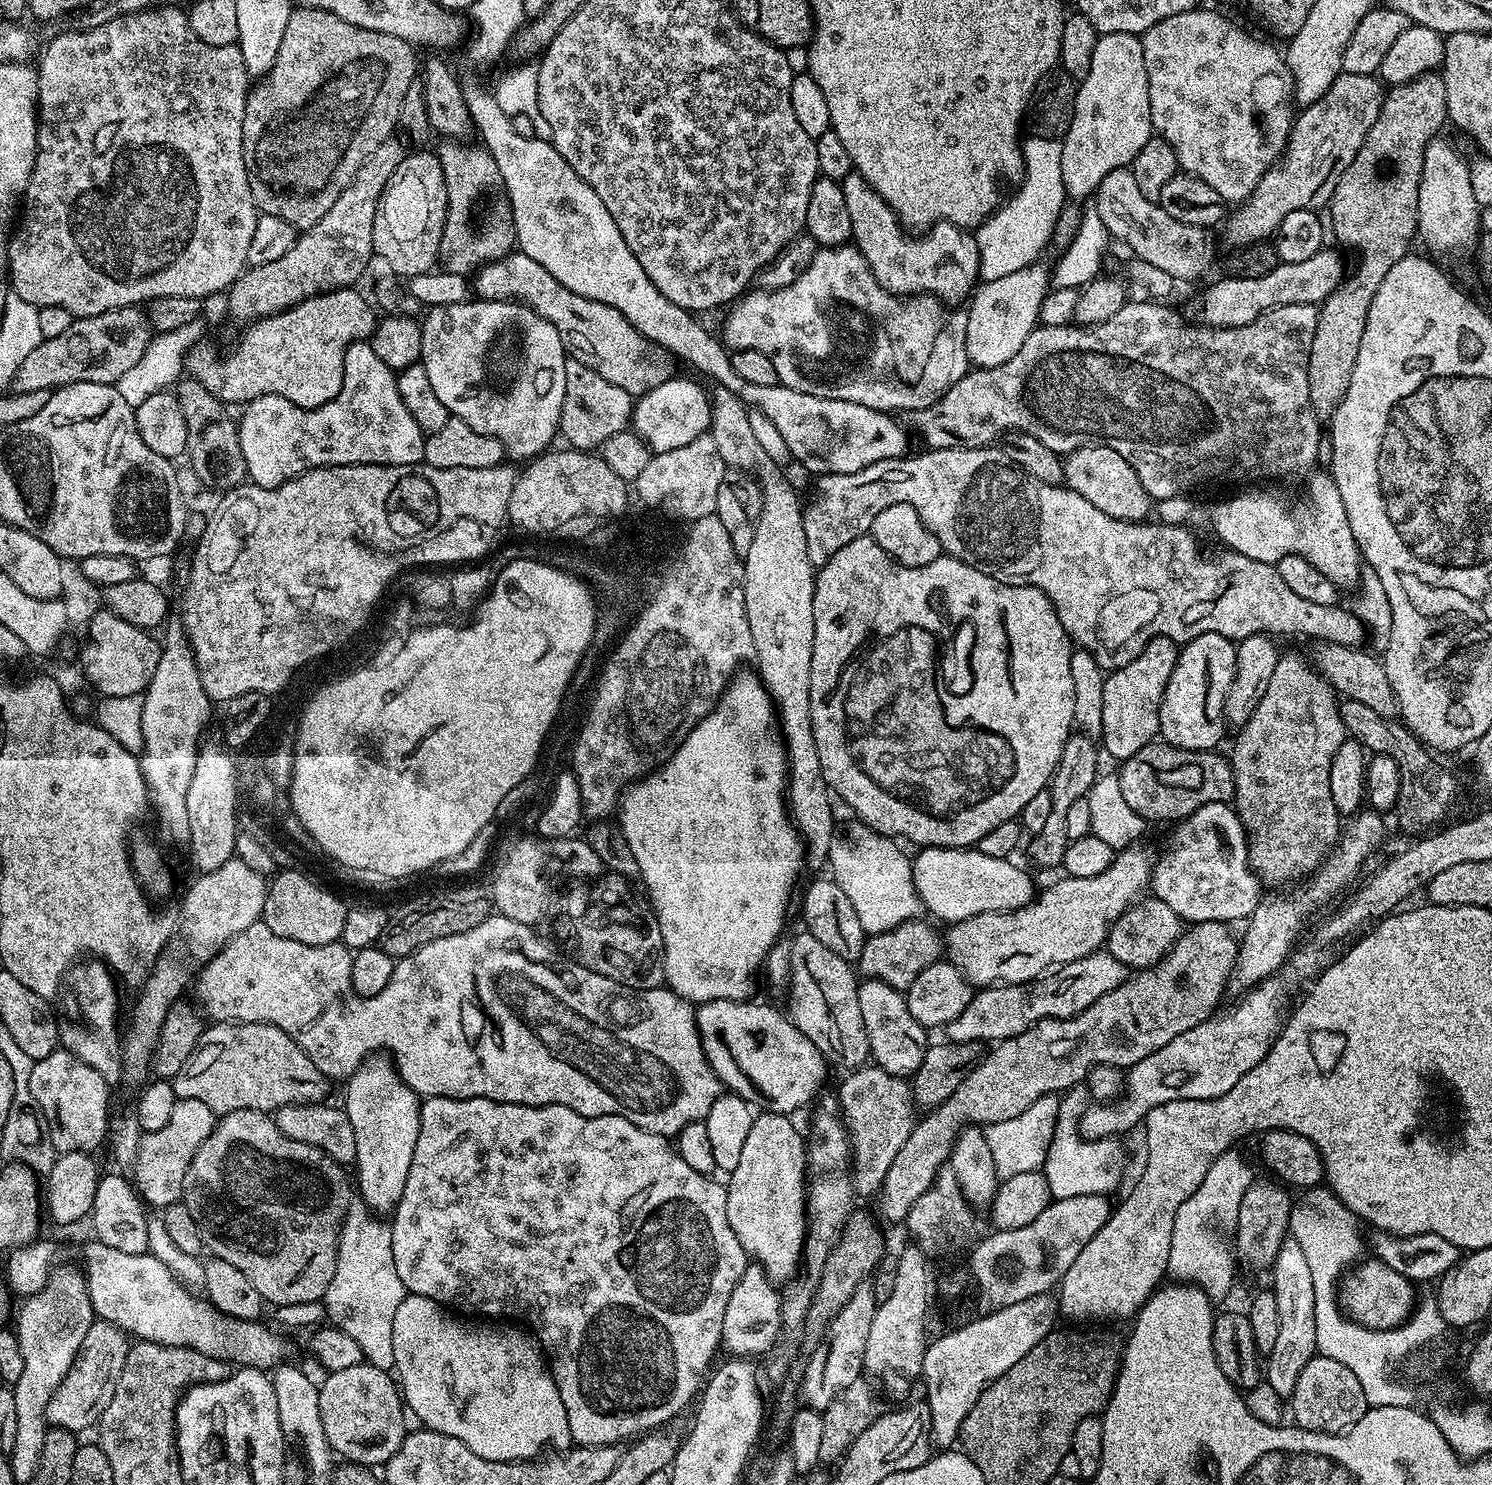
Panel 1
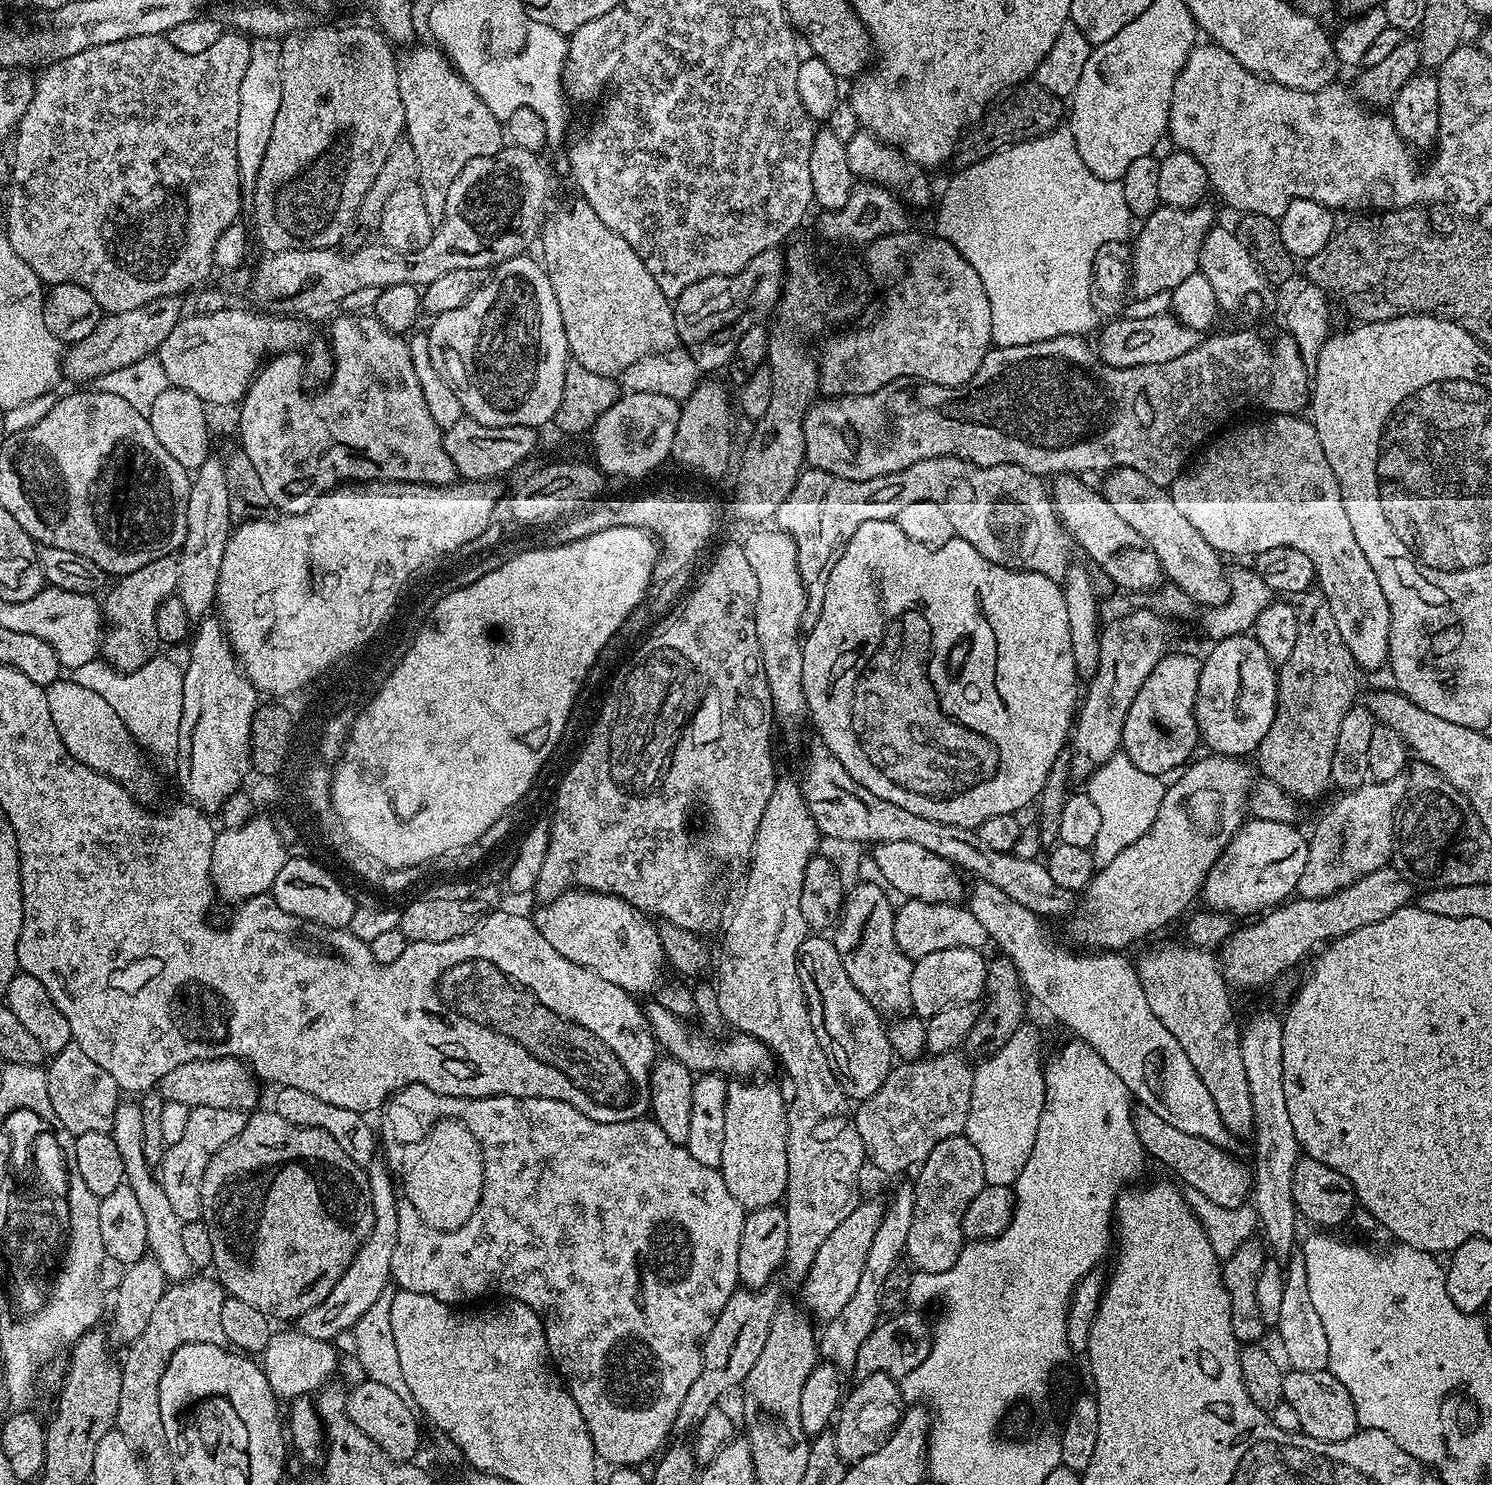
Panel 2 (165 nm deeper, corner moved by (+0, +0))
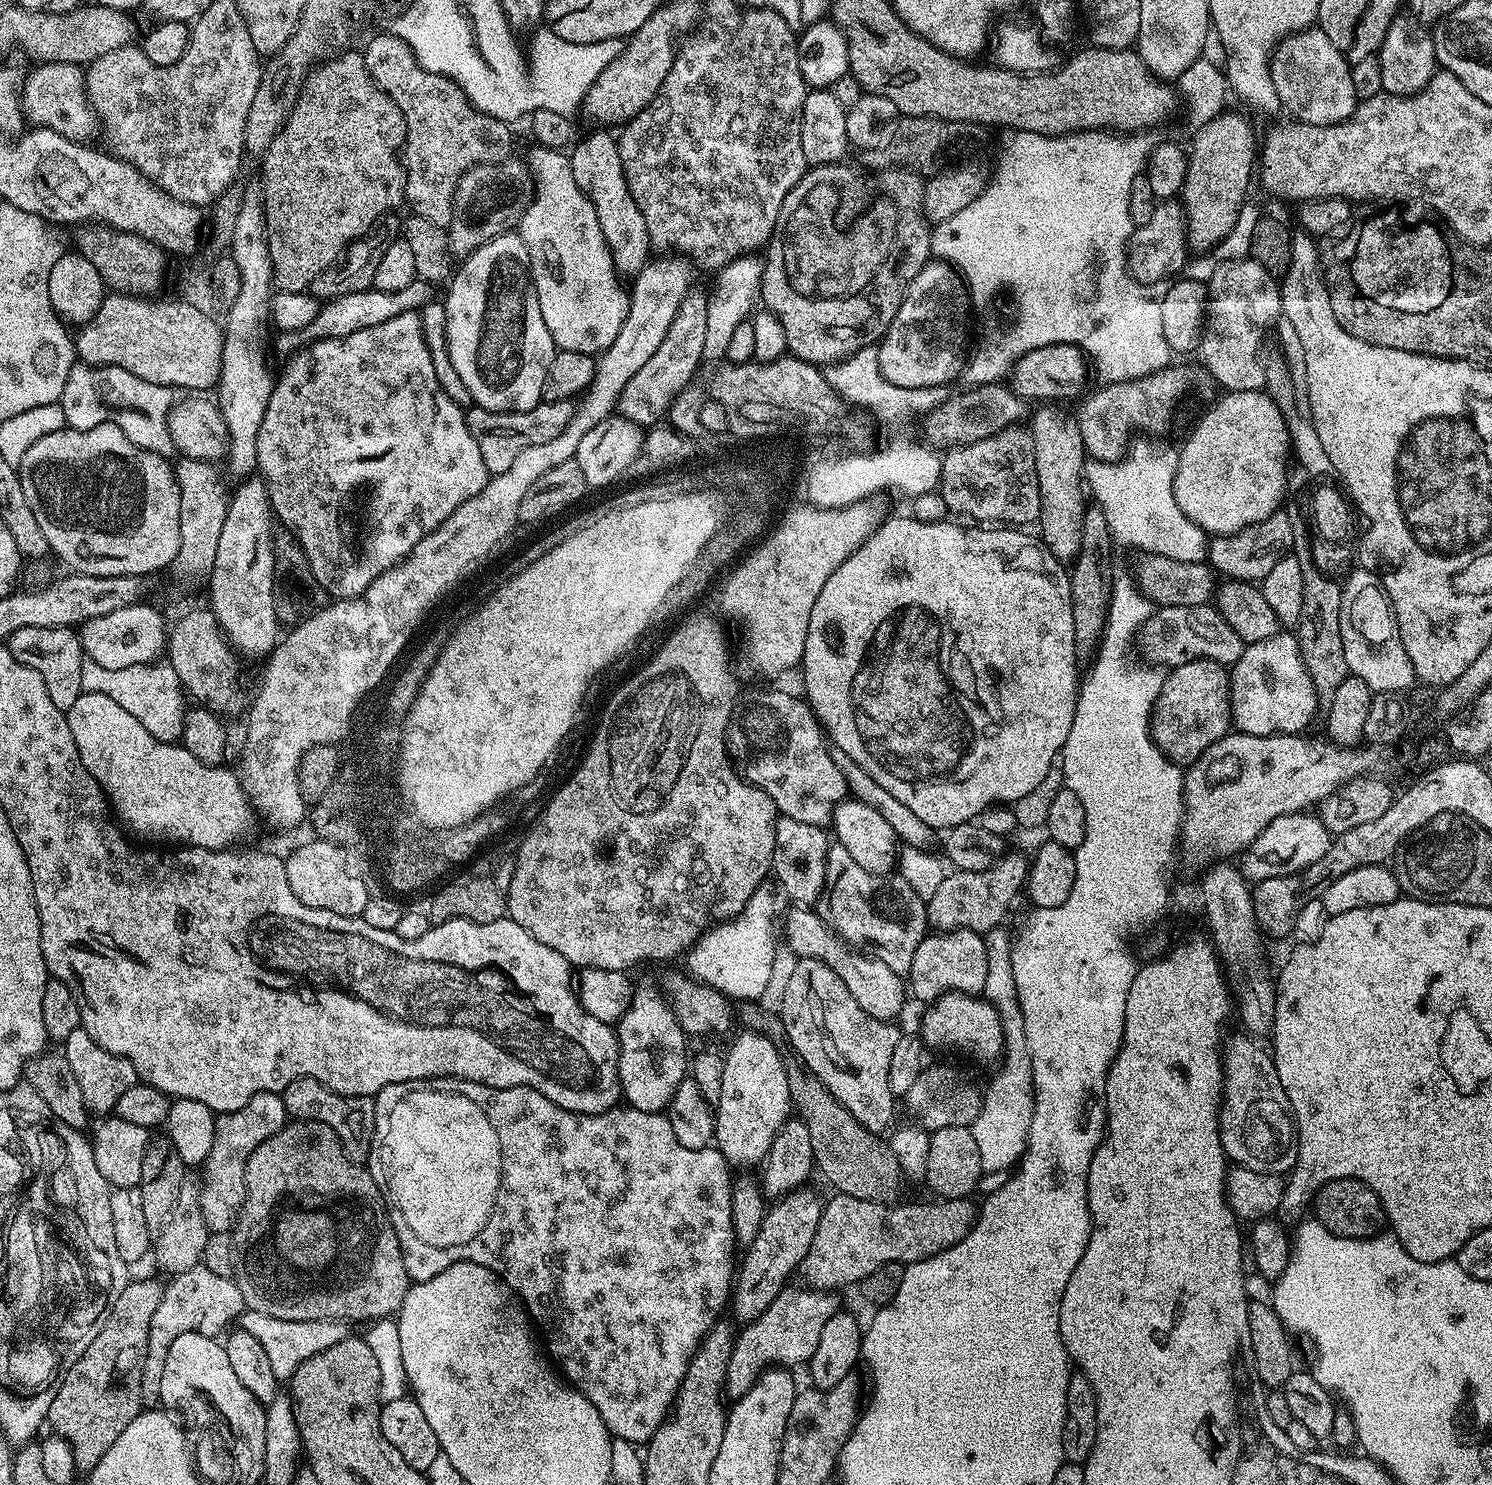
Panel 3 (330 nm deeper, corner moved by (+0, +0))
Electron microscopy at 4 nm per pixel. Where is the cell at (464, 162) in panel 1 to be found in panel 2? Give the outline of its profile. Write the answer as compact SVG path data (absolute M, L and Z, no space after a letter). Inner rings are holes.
M409 47L405 51L409 52L399 57L396 70L398 90L404 107L406 139L414 146L414 158L418 158L416 175L422 190L422 203L430 214L439 214L446 206L446 194L450 190L450 182L458 178L462 166L466 166L466 162L474 158L498 154L506 144L506 128L497 116L490 114L490 106L486 106L480 95L460 77L452 62L439 47L416 47Z

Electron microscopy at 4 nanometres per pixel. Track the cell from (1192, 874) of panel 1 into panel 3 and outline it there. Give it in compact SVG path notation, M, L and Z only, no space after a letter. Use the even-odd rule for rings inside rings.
M1307 811L1291 812L1274 818L1249 848L1242 853L1242 871L1249 881L1259 882L1266 878L1278 878L1282 874L1294 874L1322 858L1332 845L1332 833L1326 830L1319 815L1308 816Z

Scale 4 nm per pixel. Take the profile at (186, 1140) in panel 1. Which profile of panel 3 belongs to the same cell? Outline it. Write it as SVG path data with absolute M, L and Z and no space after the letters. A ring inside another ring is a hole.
M256 1092L254 1098L250 1098L250 1102L246 1106L233 1112L222 1112L217 1115L214 1144L210 1146L210 1154L202 1165L204 1181L199 1181L198 1184L200 1210L209 1233L231 1233L232 1221L244 1200L244 1171L250 1154L254 1154L254 1150L258 1146L262 1146L262 1142L266 1142L266 1138L278 1134L278 1130L282 1130L285 1124L289 1123L289 1120L289 1114L284 1108L284 1097L278 1092Z

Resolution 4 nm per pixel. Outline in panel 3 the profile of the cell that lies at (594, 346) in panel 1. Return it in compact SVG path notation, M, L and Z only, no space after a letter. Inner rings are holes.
M417 279L410 286L402 286L402 290L383 292L377 288L367 288L365 292L355 292L345 296L337 296L329 300L319 309L317 317L310 322L308 328L298 332L304 342L314 340L341 340L350 334L358 334L358 330L370 330L370 326L378 326L382 322L390 322L390 318L398 318L400 314L415 312L433 299L433 285L429 281Z

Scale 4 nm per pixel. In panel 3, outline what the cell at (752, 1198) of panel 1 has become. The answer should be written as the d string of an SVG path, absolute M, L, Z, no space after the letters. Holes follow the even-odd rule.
M741 1031L741 1036L733 1042L728 1048L728 1053L723 1053L723 1070L722 1070L722 1094L720 1099L714 1104L714 1144L719 1148L720 1153L728 1159L729 1165L736 1164L756 1164L759 1165L765 1159L770 1150L770 1146L774 1142L776 1135L780 1133L780 1128L790 1118L790 1113L793 1111L792 1099L790 1098L790 1086L786 1082L786 1070L784 1069L785 1061L778 1054L778 1050L774 1046L774 1042L770 1042L770 1038L766 1038L760 1032Z

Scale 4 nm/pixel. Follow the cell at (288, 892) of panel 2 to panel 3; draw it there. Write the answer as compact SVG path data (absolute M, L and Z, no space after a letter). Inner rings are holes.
M317 839L310 845L293 847L290 854L292 854L292 857L289 855L284 862L286 866L286 882L290 884L290 890L294 894L294 898L298 898L298 902L302 902L306 906L314 906L318 910L330 910L339 916L363 917L370 889L358 877L352 876L347 862L344 861L346 852L343 847L339 844L333 844L329 840Z

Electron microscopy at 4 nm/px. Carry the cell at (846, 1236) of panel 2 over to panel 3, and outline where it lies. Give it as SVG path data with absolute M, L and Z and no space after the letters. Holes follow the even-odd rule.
M792 1286L770 1302L766 1311L757 1320L747 1321L735 1337L730 1362L728 1363L728 1383L726 1392L729 1397L739 1398L750 1390L759 1380L761 1372L773 1366L807 1365L814 1350L818 1350L818 1338L822 1338L822 1326L832 1317L834 1308L828 1304L796 1304L796 1292Z

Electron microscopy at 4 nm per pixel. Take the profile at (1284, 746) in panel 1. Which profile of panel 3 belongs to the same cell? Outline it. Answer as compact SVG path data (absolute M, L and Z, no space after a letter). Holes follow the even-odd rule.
M1308 555L1308 560L1304 560L1302 572L1302 614L1298 625L1298 639L1304 665L1317 690L1336 689L1350 675L1346 666L1346 650L1342 650L1342 634L1340 633L1342 584L1339 579L1331 580L1330 577L1332 576L1321 569L1316 564L1316 560Z

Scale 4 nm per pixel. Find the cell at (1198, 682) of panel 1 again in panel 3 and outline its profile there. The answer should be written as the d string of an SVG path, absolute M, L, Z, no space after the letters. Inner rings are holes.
M1288 630L1262 642L1245 644L1244 652L1230 668L1232 724L1235 731L1251 736L1300 734L1316 710L1318 690L1300 653L1300 641Z

